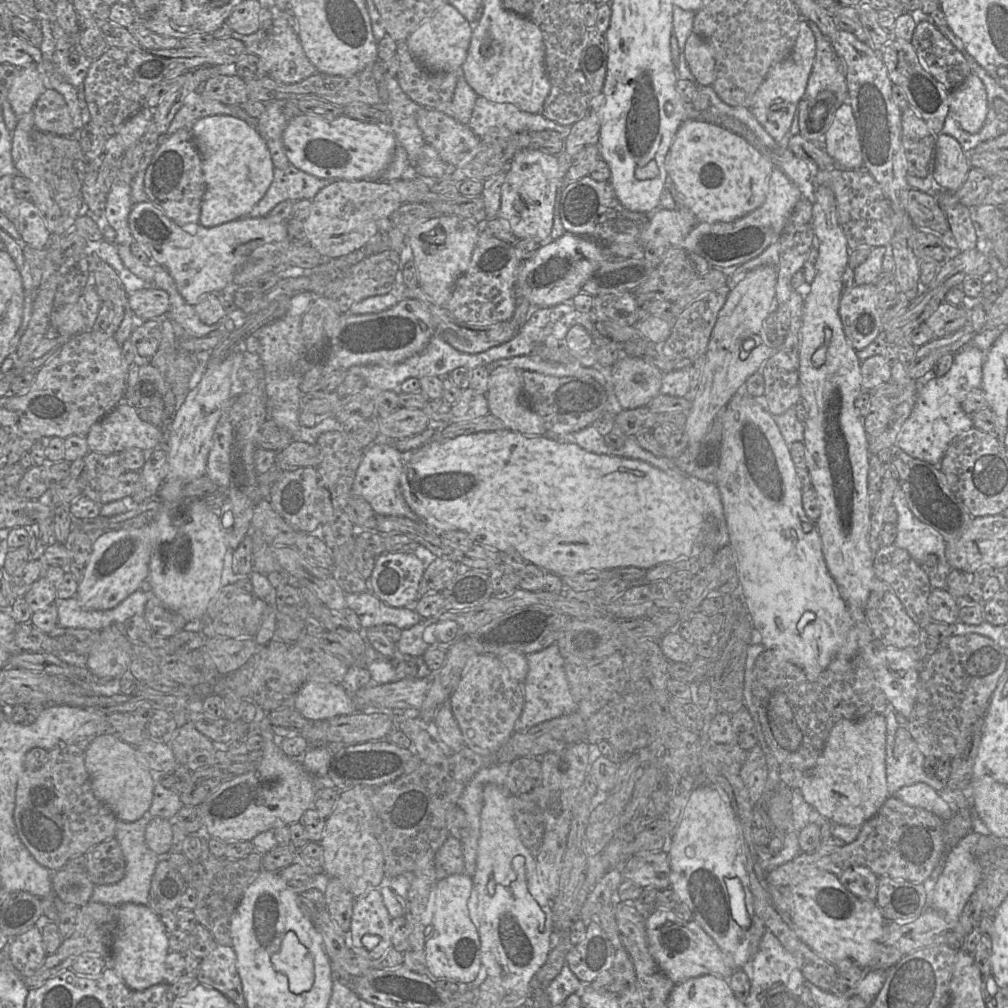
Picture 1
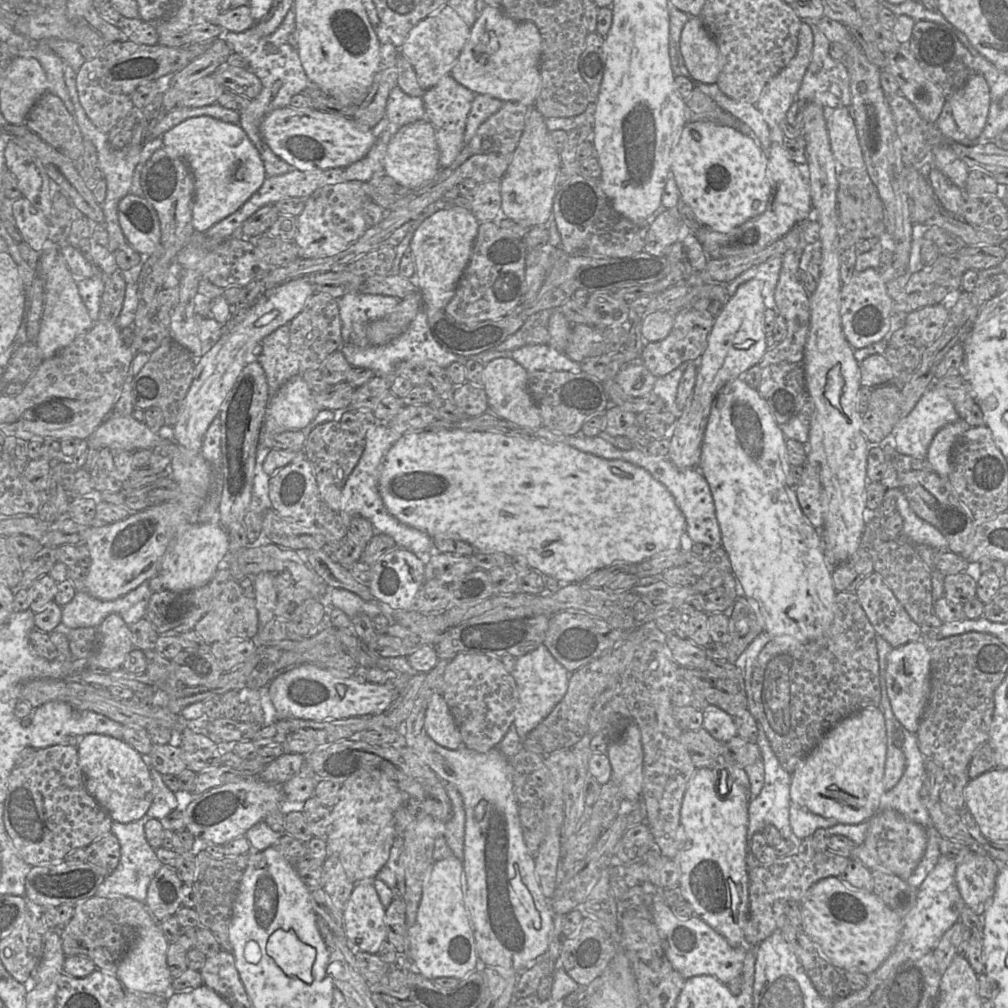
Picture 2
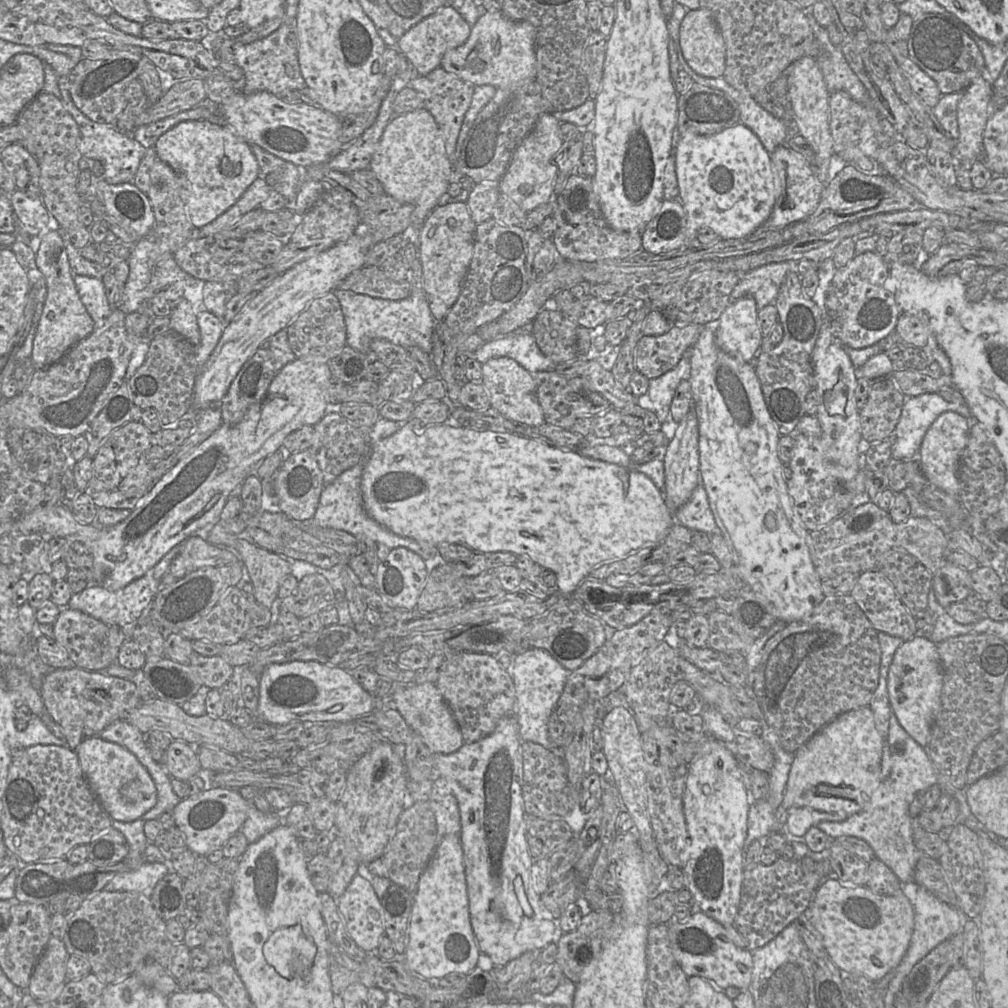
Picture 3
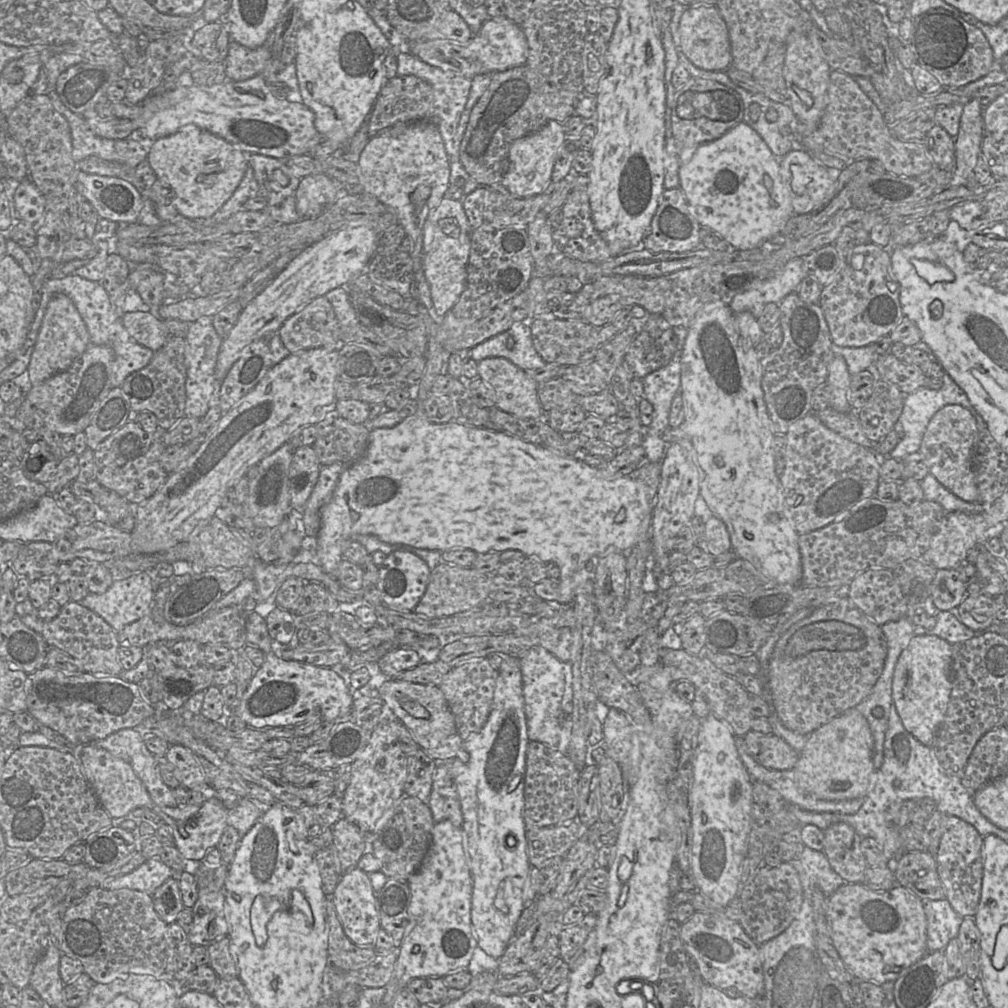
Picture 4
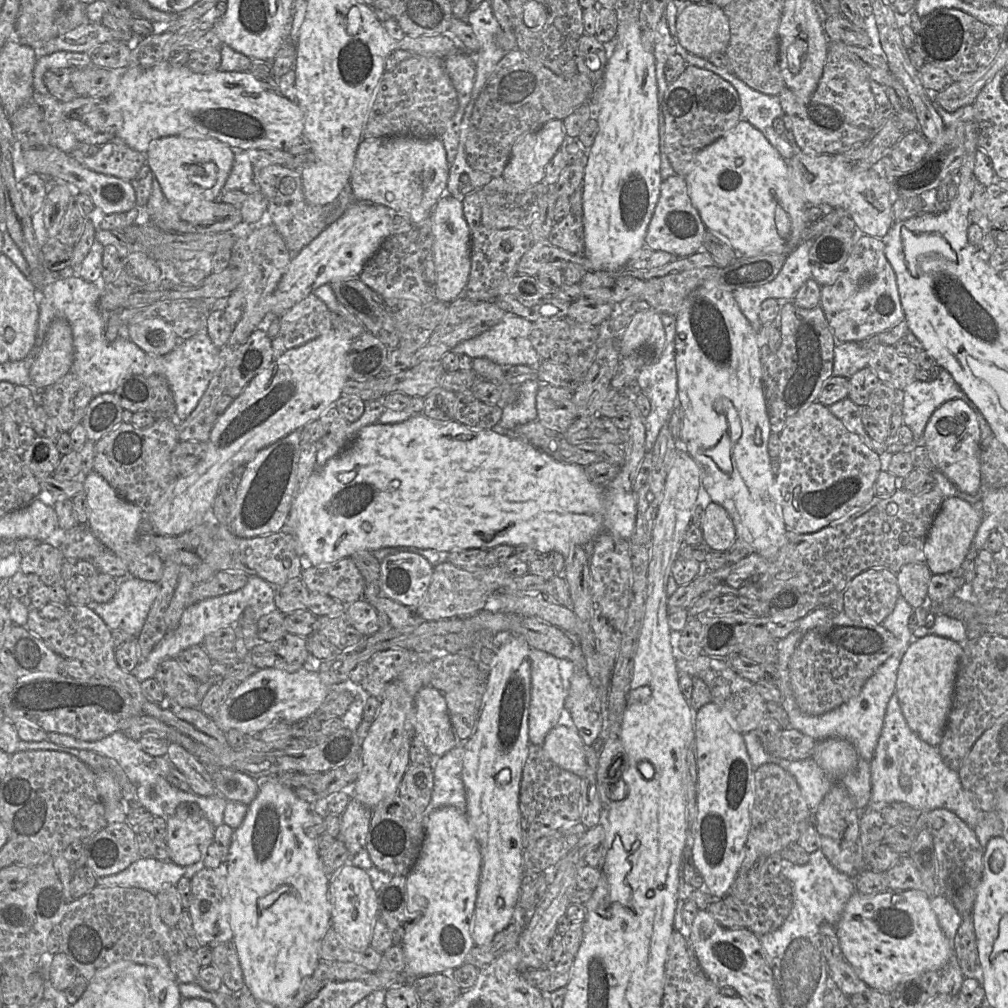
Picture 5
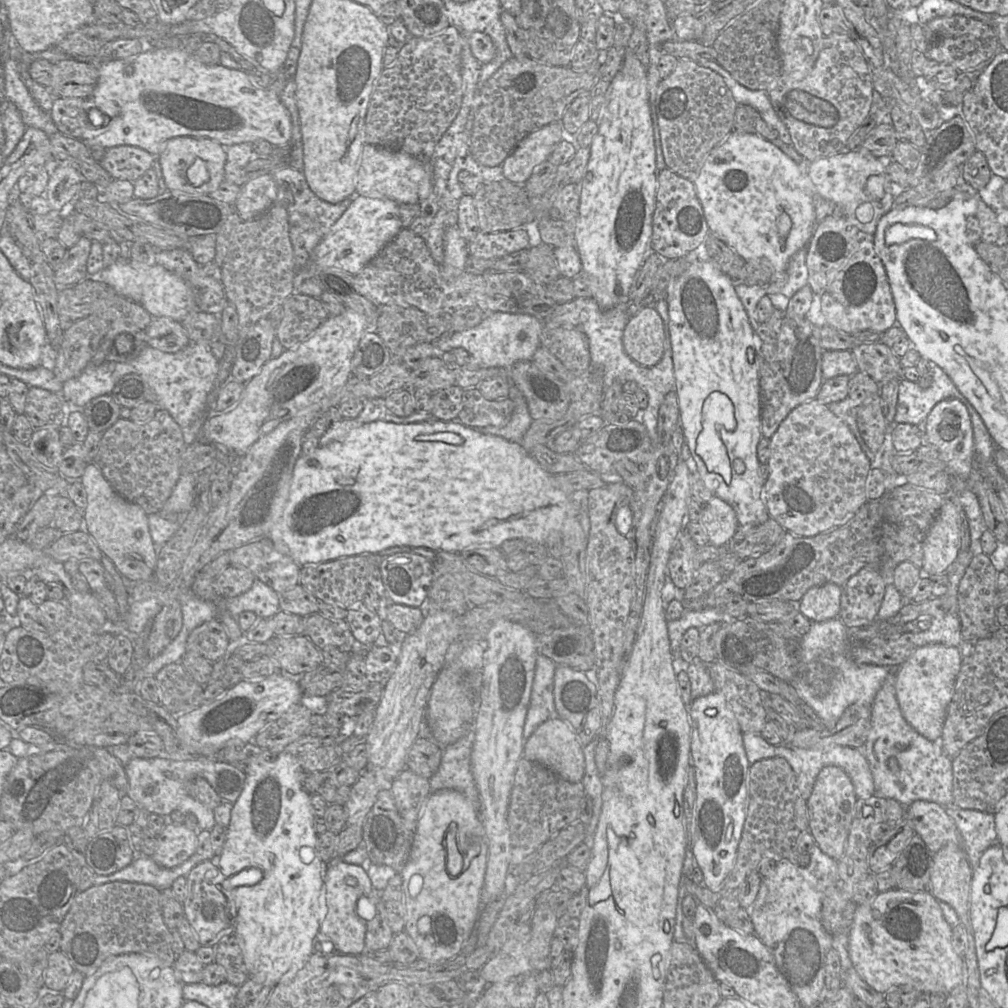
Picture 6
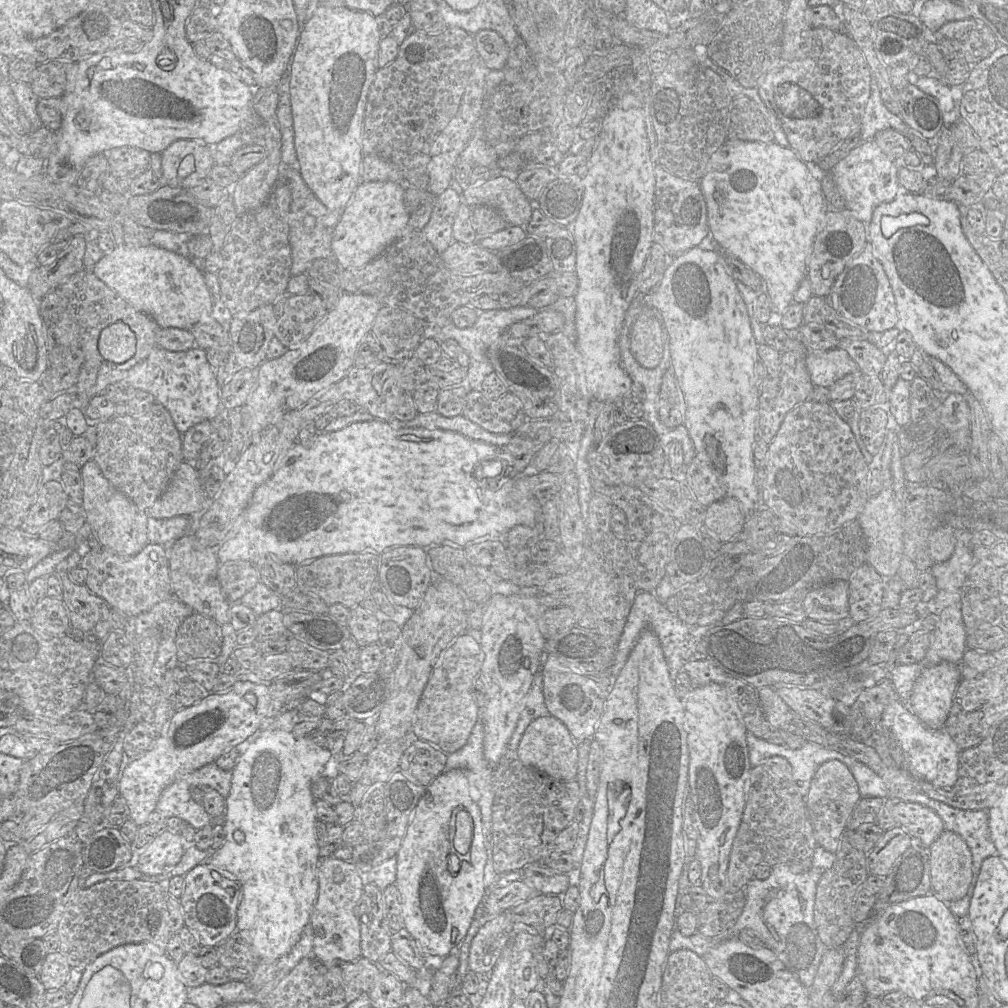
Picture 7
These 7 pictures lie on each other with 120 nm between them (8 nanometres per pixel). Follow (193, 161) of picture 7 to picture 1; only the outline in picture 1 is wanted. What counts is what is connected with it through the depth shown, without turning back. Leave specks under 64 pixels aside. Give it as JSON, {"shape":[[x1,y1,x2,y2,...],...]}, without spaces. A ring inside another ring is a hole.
{"shape":[[214,115,192,126,194,143,202,158,205,193,198,224,215,227,246,216,266,194,274,166,264,139,256,128,233,116]]}

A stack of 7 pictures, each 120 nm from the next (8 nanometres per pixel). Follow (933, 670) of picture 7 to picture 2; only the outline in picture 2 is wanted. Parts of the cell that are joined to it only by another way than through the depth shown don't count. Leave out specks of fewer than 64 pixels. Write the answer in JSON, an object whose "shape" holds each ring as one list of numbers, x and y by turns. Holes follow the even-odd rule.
{"shape":[[921,640,892,648,887,655,885,682,892,711,902,726,916,733,930,694,930,651]]}

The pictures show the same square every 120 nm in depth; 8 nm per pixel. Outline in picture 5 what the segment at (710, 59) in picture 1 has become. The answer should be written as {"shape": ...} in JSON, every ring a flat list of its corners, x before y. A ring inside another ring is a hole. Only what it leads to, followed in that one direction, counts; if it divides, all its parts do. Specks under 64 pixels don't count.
{"shape":[[711,2,688,4,677,17,676,38,688,52,707,60,713,53,724,53,729,45,728,18,722,8]]}

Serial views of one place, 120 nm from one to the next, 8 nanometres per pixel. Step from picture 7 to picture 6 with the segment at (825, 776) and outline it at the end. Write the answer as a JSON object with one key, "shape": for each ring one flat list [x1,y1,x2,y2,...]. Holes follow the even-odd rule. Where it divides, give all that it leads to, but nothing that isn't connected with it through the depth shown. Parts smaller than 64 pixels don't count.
{"shape":[[828,765,820,770,812,793,806,800,809,817,808,831,811,832,815,844,821,851,836,861,844,854,857,799,848,774,838,766]]}

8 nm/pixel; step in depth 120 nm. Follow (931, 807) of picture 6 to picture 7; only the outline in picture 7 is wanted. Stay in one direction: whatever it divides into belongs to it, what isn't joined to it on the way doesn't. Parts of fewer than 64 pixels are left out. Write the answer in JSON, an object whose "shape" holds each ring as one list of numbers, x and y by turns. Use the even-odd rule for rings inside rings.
{"shape":[[895,800,893,818,897,826,902,827,913,839,925,848,930,848,937,837,945,830,941,818,930,808,919,803]]}

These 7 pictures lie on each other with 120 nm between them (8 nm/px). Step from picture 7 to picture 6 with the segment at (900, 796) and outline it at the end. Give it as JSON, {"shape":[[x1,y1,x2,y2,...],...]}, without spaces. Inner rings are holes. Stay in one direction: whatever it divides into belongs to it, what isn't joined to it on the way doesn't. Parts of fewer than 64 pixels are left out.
{"shape":[[944,808,957,828,961,847,974,871,985,850,997,844,994,815,972,809]]}

